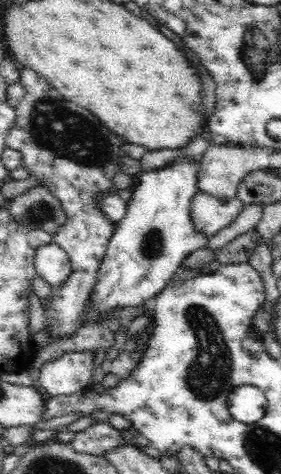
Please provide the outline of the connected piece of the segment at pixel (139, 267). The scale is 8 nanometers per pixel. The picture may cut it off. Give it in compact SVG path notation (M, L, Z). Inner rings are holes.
M176 161L174 165L170 167L164 167L164 169L158 169L158 171L148 171L148 173L138 173L134 178L134 185L132 186L132 198L127 201L127 210L124 214L124 219L120 219L116 224L114 224L114 229L109 239L107 250L105 251L104 259L98 269L96 285L94 285L94 291L92 291L92 309L90 309L90 314L94 316L95 321L95 309L109 310L116 309L116 306L140 306L144 303L151 303L152 298L158 293L164 284L169 280L169 277L182 266L182 261L190 255L190 253L196 251L197 249L206 248L208 245L208 237L210 235L200 233L196 230L195 222L191 219L190 207L191 201L196 193L195 185L197 184L197 171L198 165L194 165L191 161Z

